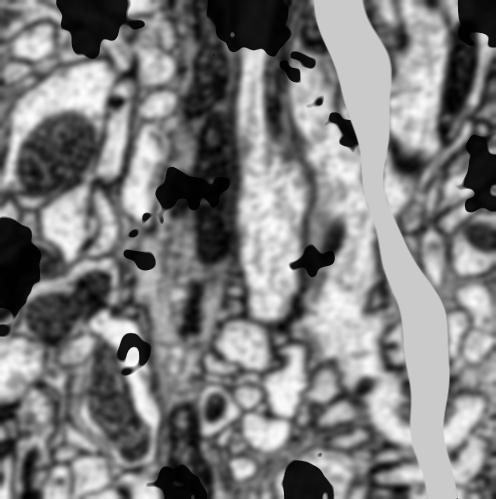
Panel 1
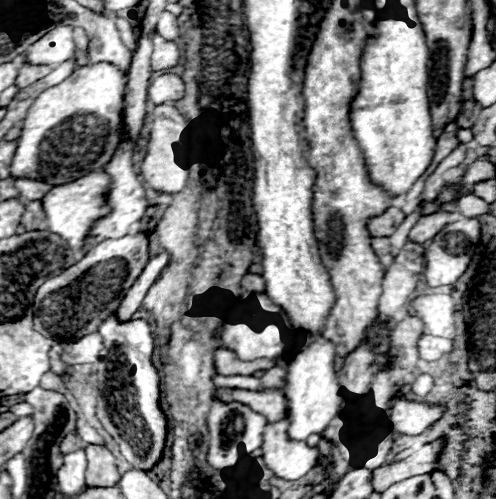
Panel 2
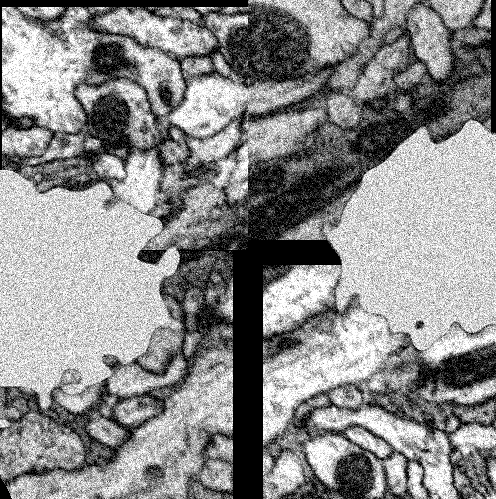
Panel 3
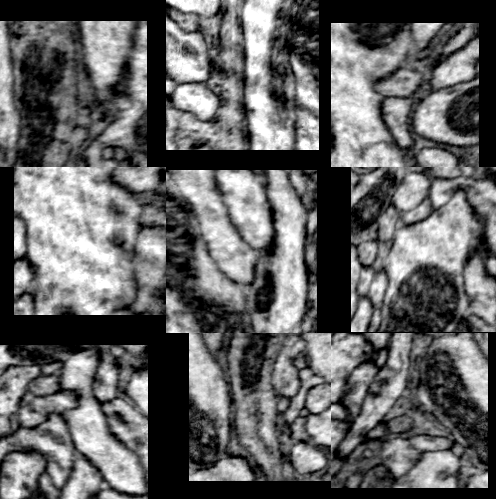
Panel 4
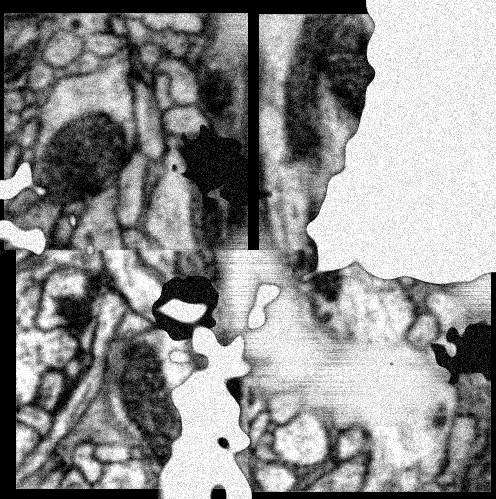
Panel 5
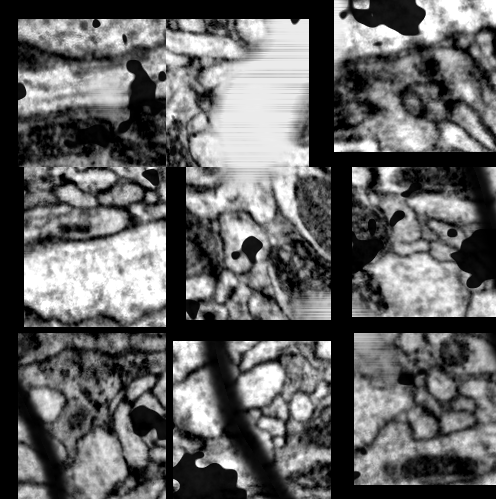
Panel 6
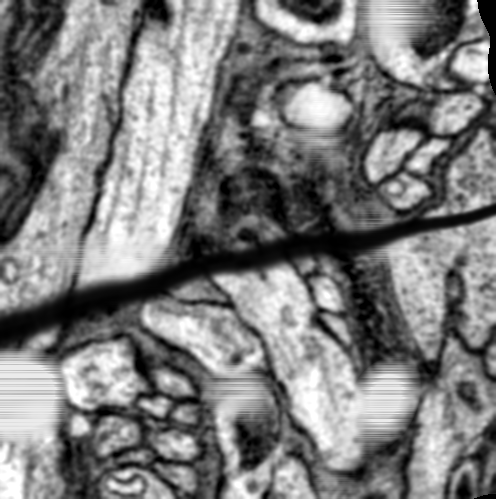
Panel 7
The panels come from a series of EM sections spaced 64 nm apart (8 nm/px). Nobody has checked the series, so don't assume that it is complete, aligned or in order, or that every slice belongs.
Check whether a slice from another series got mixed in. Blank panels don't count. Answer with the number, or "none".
7

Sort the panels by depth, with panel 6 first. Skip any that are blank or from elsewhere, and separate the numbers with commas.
6, 2, 1, 3, 5, 4

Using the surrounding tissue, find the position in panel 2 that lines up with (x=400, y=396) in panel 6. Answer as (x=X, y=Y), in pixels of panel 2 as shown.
(x=408, y=198)

